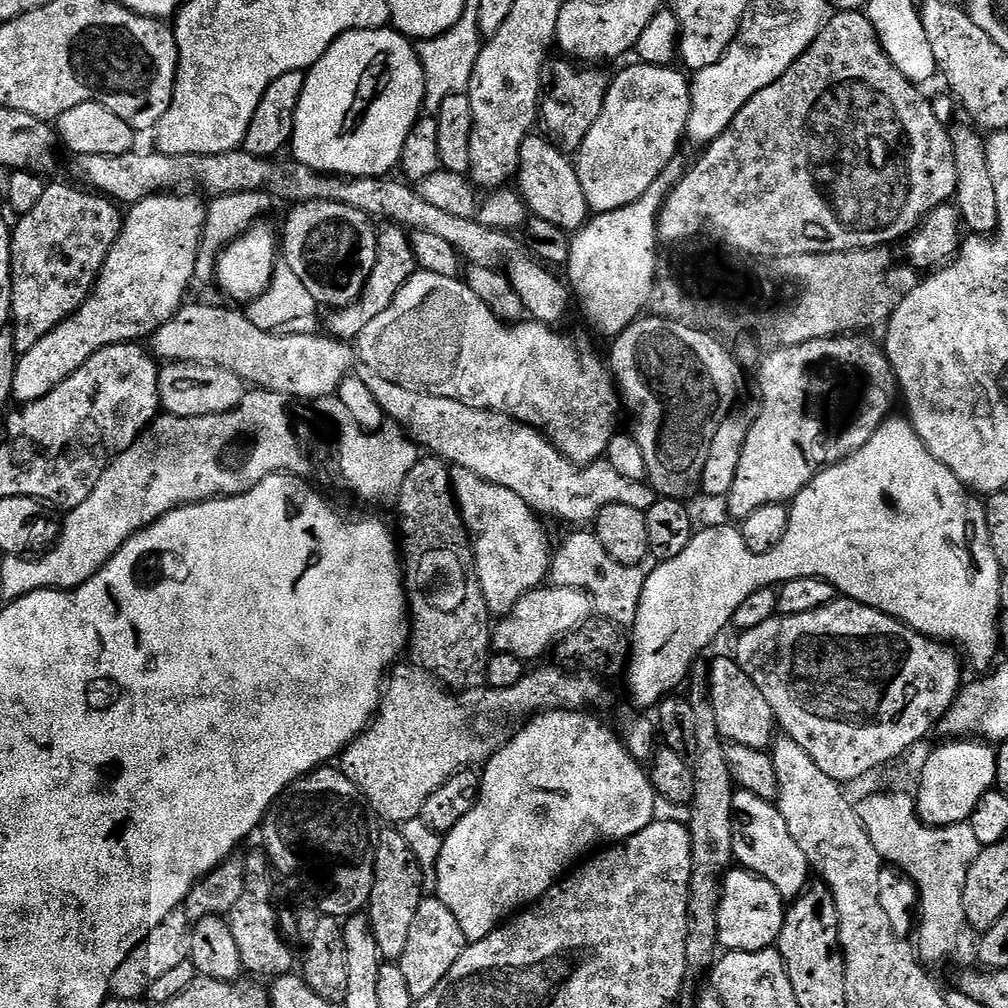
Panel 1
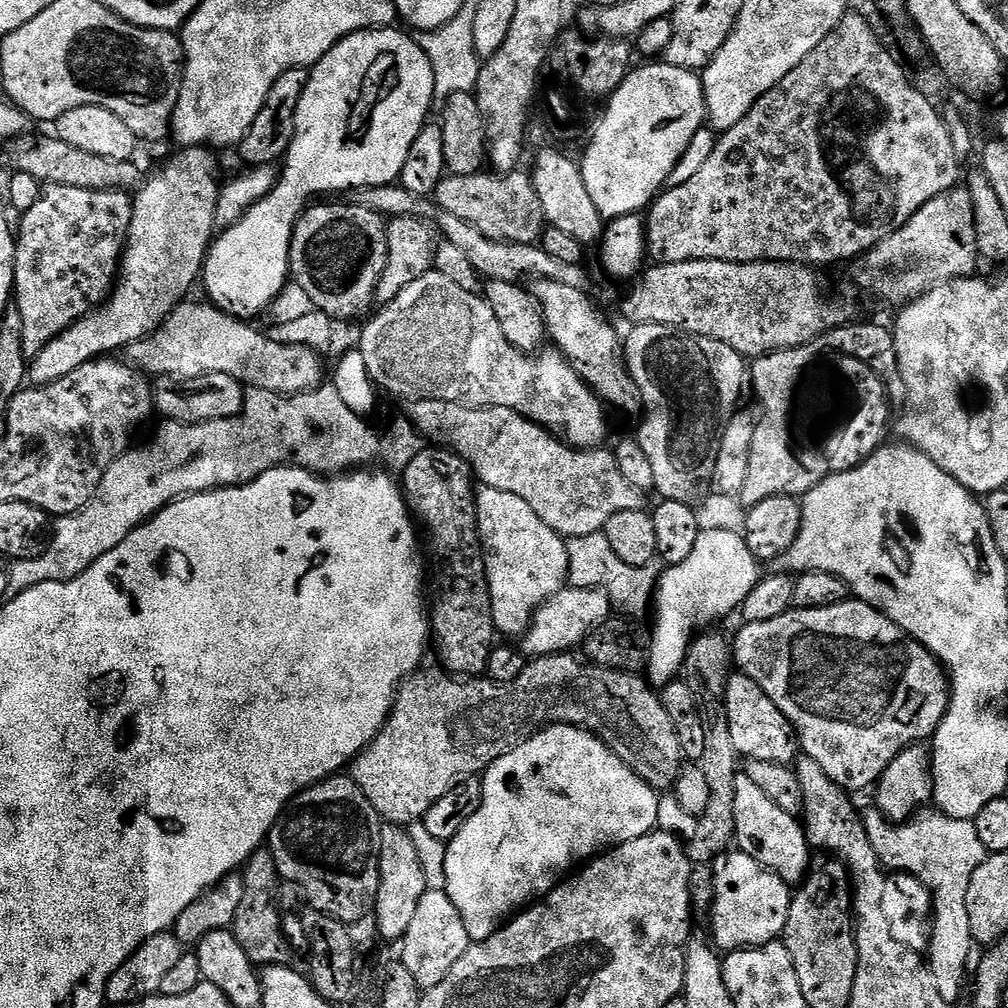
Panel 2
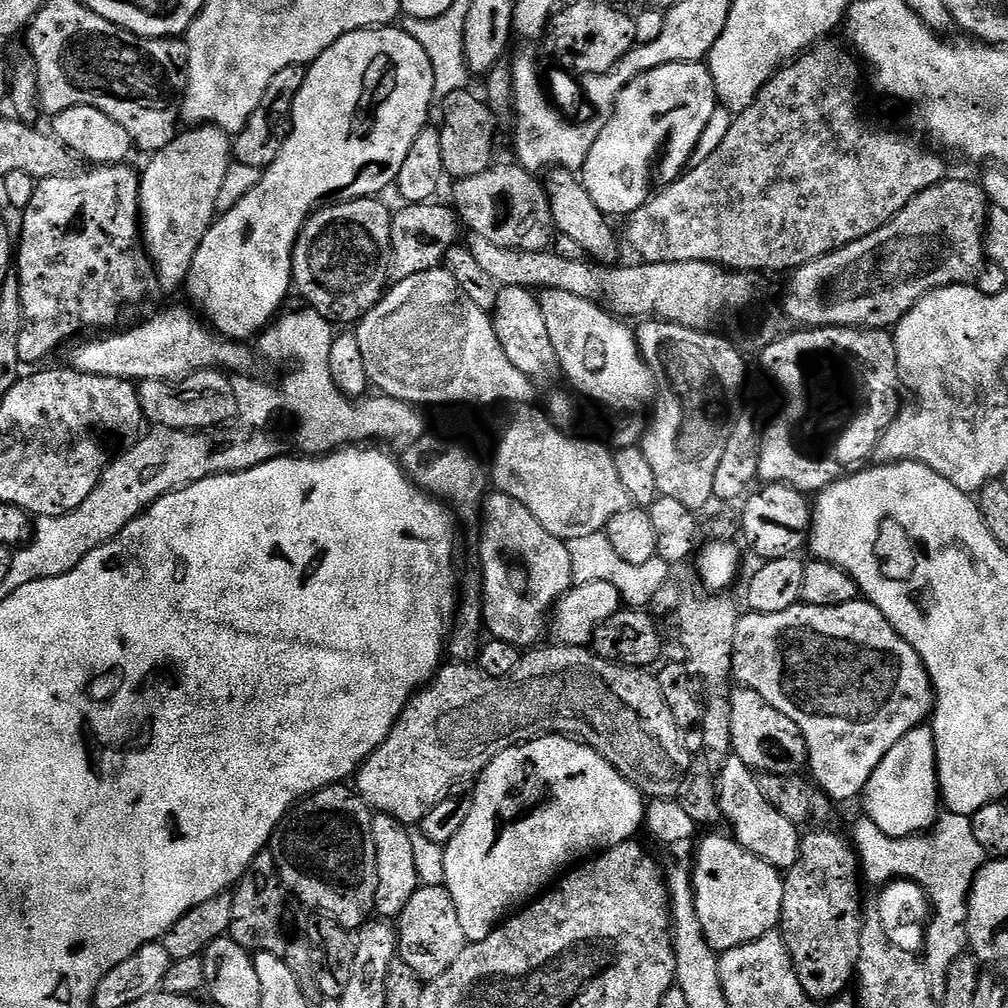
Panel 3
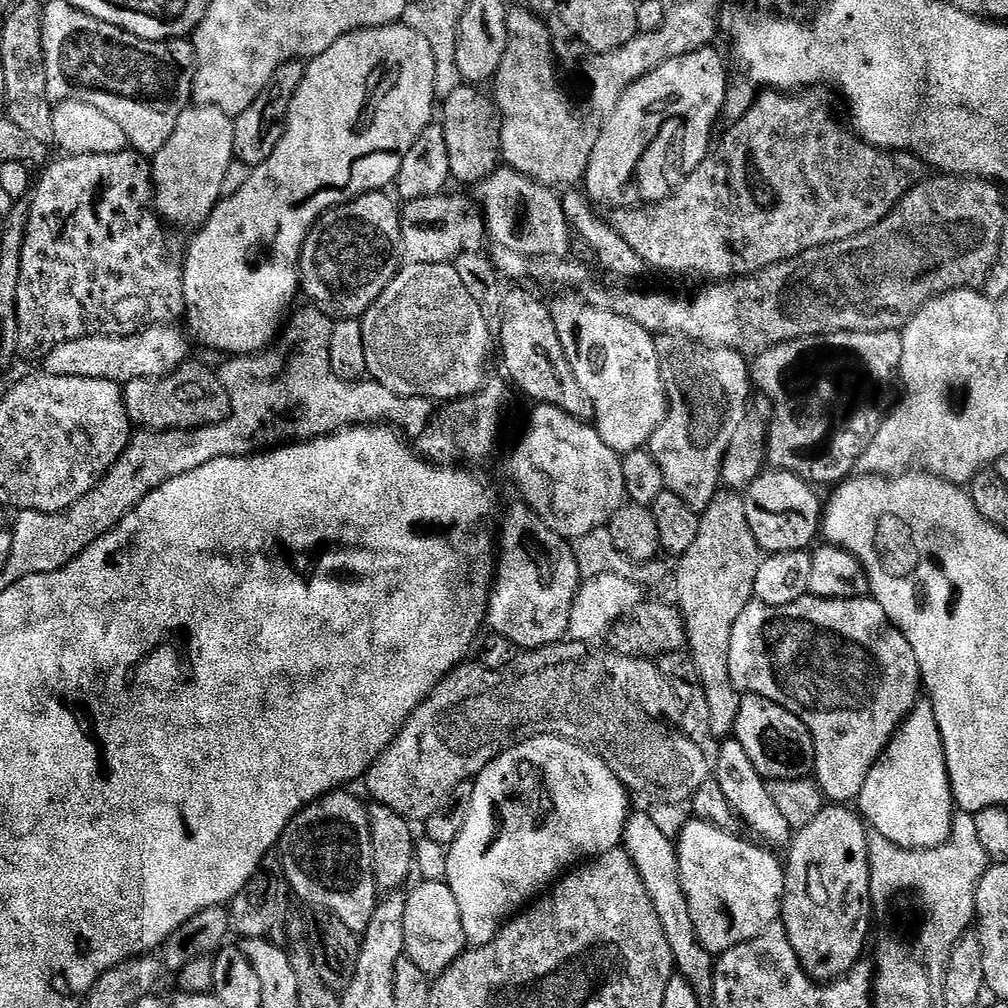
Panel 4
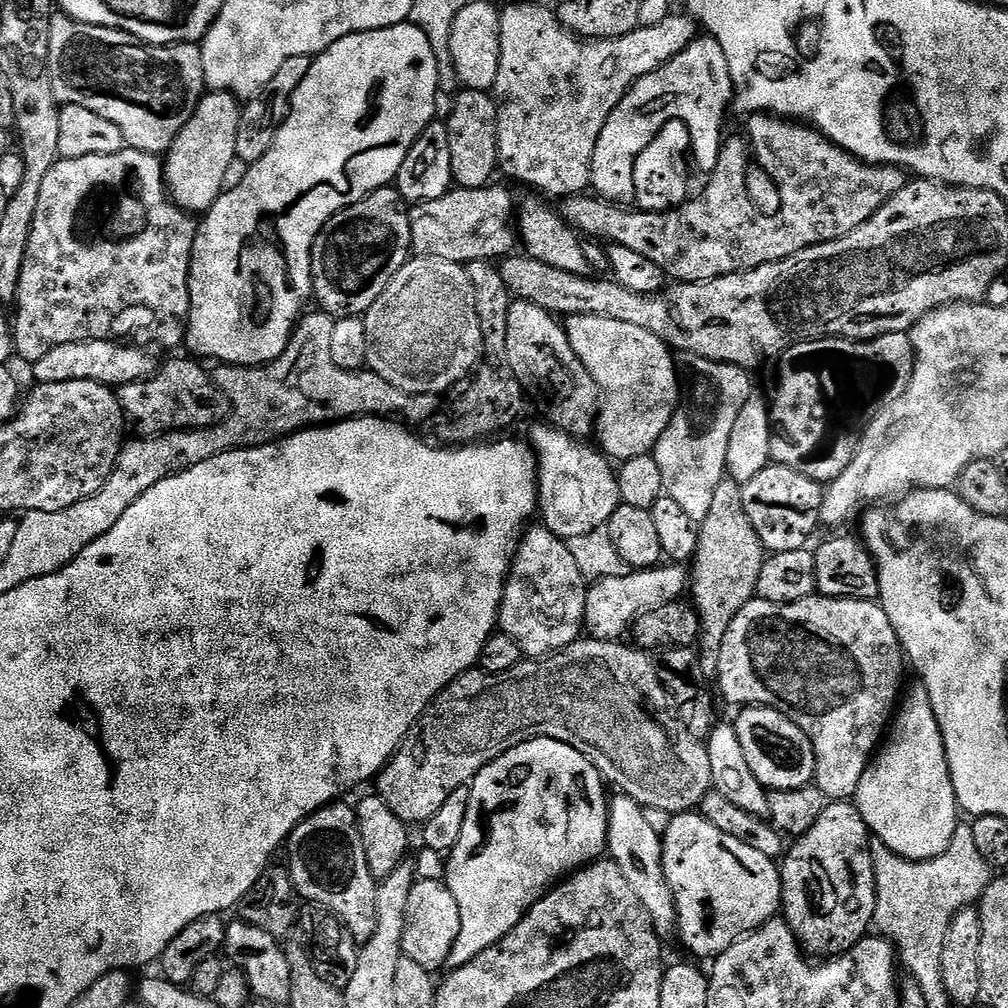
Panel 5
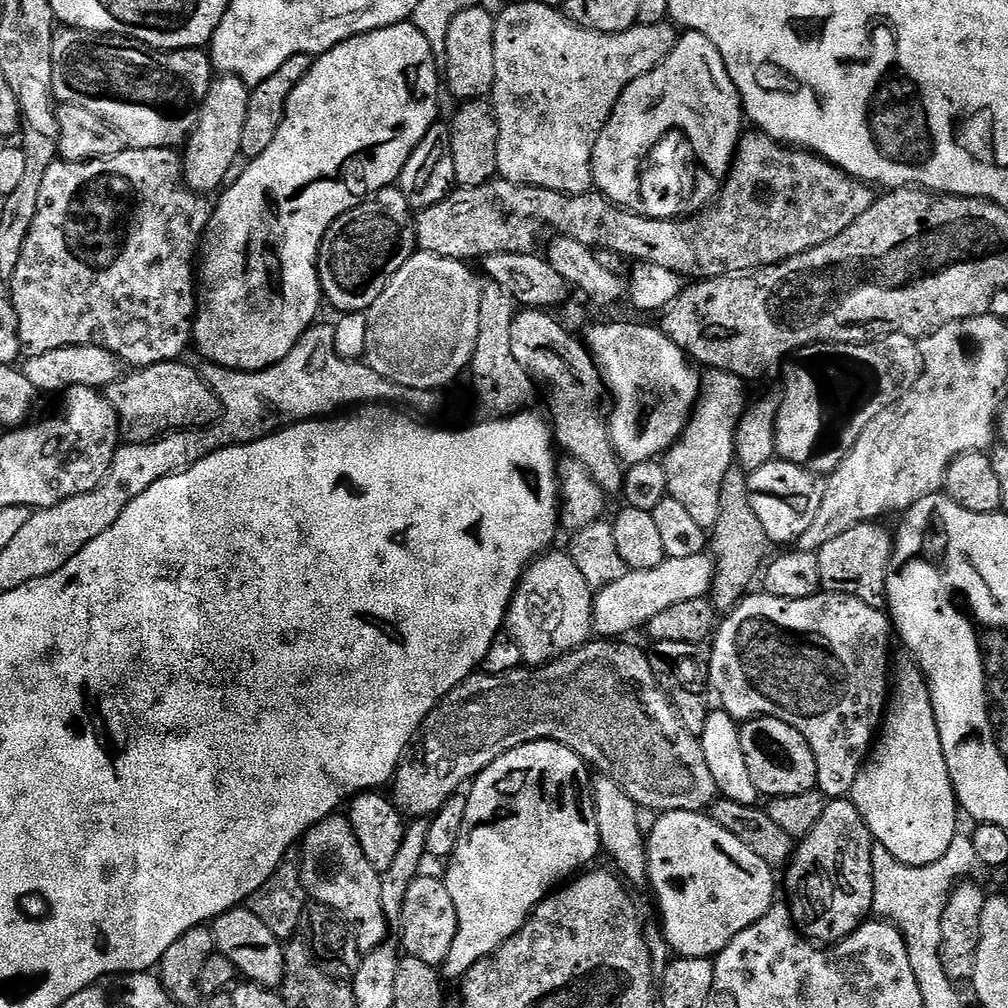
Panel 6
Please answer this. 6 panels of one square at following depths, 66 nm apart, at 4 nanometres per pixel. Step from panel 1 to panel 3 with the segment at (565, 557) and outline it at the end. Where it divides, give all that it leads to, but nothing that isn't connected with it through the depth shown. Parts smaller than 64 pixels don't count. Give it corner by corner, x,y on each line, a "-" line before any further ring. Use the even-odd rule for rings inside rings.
607,531
586,534
586,538
574,538
567,541
572,567
572,579
576,584
593,584
594,582
610,582
619,589
623,603
630,608
649,607
648,603
668,584
668,575
674,572
673,565
667,564
656,555
650,562
642,562
642,566
634,566
634,562
625,562
610,546

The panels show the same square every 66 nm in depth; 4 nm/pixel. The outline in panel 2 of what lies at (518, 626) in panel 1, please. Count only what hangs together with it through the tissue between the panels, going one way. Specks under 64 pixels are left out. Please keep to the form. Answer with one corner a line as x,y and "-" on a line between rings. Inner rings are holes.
565,586
560,591
545,602
532,617
532,625
522,634
522,651
525,657
535,658
537,656
553,656
556,652
567,652
583,645
584,641
595,632
597,626
609,619
613,611
612,603
608,600
608,595
600,591
599,588
573,588

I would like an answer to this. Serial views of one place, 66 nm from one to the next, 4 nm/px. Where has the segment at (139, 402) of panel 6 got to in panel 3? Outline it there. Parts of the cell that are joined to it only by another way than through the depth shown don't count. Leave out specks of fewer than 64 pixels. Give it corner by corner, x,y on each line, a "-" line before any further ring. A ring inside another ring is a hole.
205,370
185,380
142,380
138,384
140,405
145,421
161,428
181,430
215,430
227,425
236,416
236,399
232,380
223,371

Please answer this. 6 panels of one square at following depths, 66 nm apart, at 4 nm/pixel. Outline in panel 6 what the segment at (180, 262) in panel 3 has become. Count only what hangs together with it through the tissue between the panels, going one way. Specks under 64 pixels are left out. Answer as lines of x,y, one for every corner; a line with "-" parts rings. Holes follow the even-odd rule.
221,75
213,79
204,105
200,107
200,121
182,148
184,182
192,191
215,193
229,179
228,171
235,166
236,160
241,159
242,126
246,126
249,95
249,85
242,83
237,76

